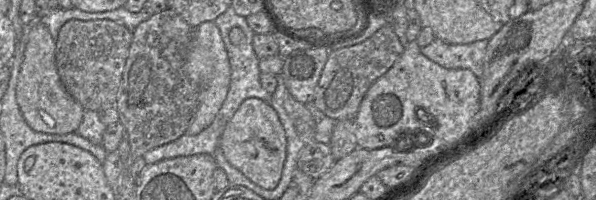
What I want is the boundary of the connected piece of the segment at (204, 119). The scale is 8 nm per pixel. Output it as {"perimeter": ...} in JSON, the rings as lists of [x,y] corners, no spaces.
{"perimeter":[[[205,21],[193,28],[187,59],[183,65],[185,74],[199,86],[199,104],[194,119],[184,134],[196,135],[215,119],[226,99],[230,84],[230,63],[220,30],[214,21]]]}

